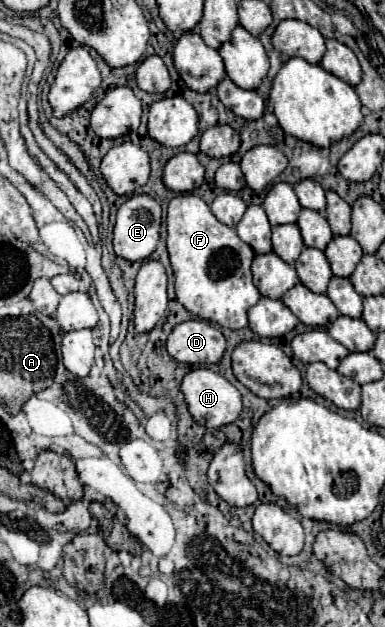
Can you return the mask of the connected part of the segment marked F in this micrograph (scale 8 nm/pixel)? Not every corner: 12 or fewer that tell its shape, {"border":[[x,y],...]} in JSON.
{"border":[[194,194],[170,200],[178,302],[236,330],[254,250]]}

